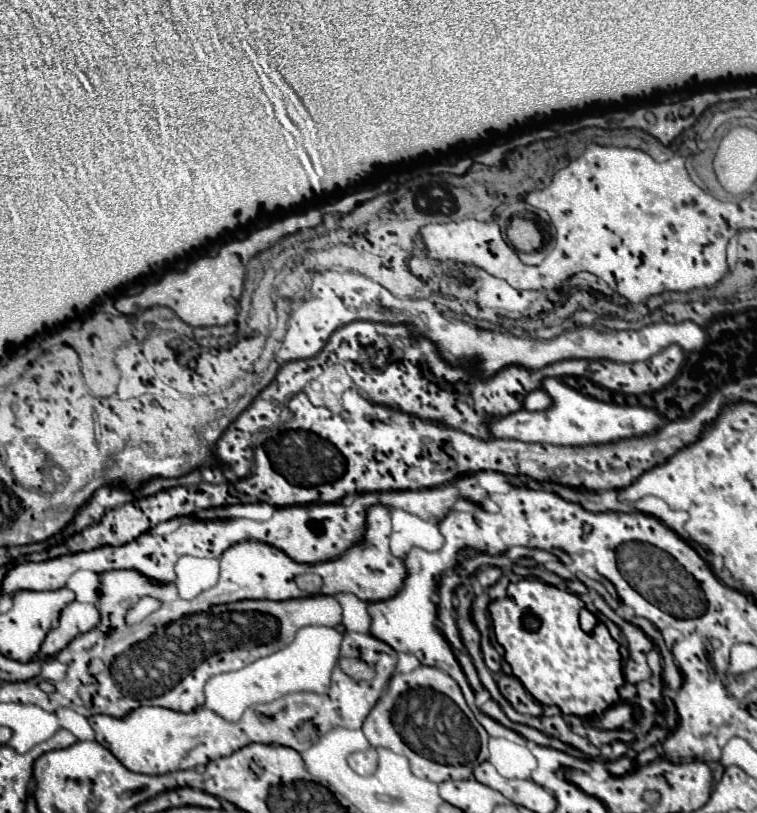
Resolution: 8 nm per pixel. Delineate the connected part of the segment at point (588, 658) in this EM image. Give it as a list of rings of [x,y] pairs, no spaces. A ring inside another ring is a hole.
[[[533,578],[509,584],[507,598],[493,600],[489,606],[495,636],[505,648],[505,660],[527,692],[537,702],[547,706],[555,704],[563,714],[579,718],[601,716],[601,712],[619,702],[619,688],[625,684],[619,644],[611,638],[605,624],[597,624],[591,634],[581,630],[579,610],[583,606],[579,596]],[[525,612],[539,616],[541,628],[537,632],[523,628],[521,616],[525,616]]]

